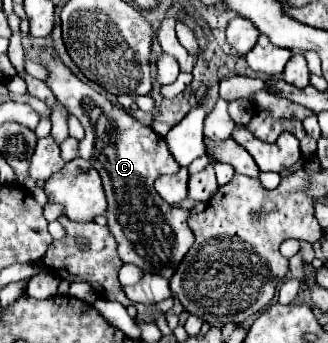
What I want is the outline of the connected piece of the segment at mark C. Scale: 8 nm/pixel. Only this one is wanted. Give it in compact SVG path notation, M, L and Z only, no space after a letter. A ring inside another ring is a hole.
M52 50L40 54L40 64L50 72L46 86L86 130L84 140L80 140L78 156L90 160L102 176L108 198L106 218L108 228L118 242L118 256L122 262L134 264L144 272L172 278L174 270L194 244L194 234L188 226L190 210L166 204L154 190L154 180L160 174L174 174L180 169L164 138L122 108L116 108L106 96L80 82L62 60L54 58Z

